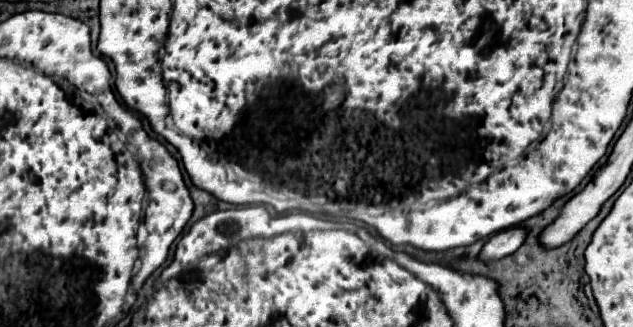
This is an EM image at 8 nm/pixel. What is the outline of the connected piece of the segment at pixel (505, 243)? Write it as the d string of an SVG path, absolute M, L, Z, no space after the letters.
M516 226L516 228L508 228L508 230L502 230L498 234L494 234L482 248L482 260L500 260L502 256L508 256L512 252L516 252L524 240L528 236L528 230L522 228L522 226Z

